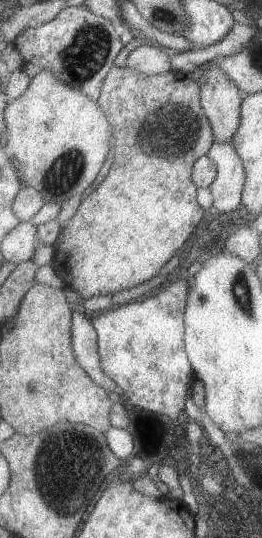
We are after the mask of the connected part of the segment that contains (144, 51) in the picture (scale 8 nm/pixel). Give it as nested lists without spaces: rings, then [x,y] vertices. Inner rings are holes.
[[[143,44],[129,53],[125,67],[145,75],[161,75],[171,71],[172,56],[168,49]]]

